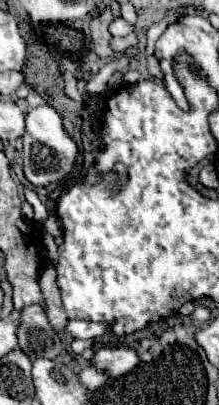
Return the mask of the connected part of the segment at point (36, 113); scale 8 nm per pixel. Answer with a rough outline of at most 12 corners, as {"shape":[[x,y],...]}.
{"shape":[[51,105],[27,111],[23,171],[31,185],[63,183],[77,145]]}

